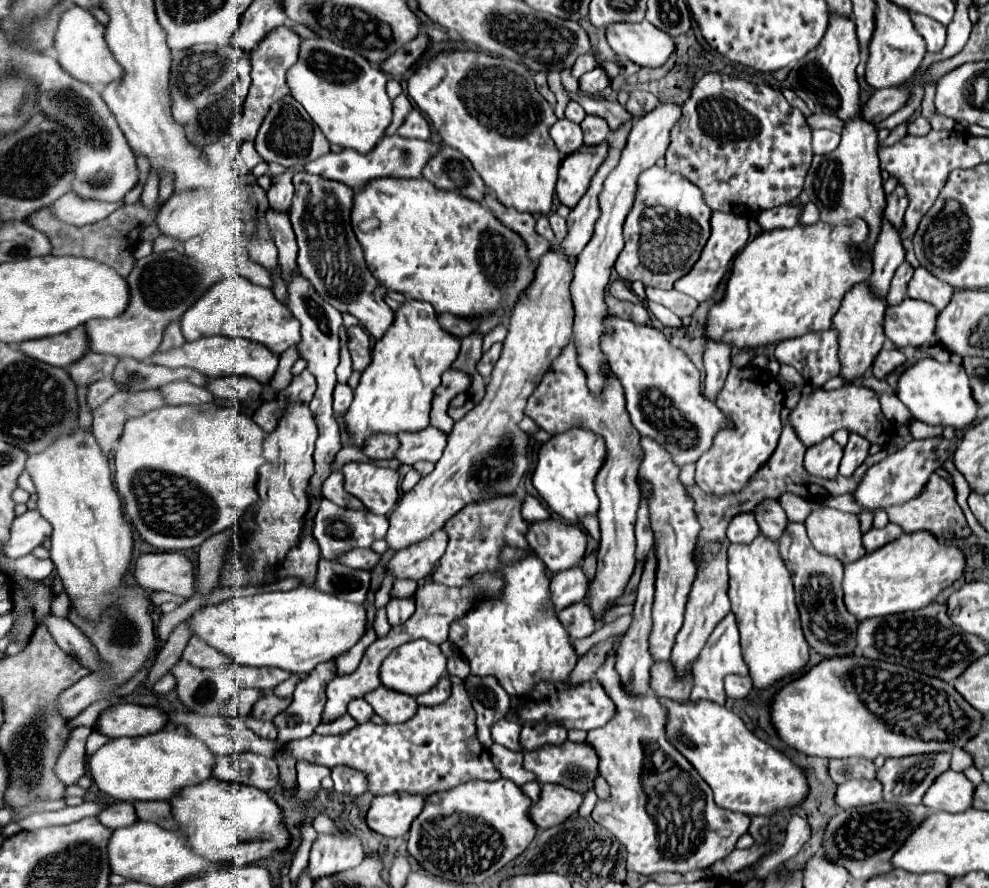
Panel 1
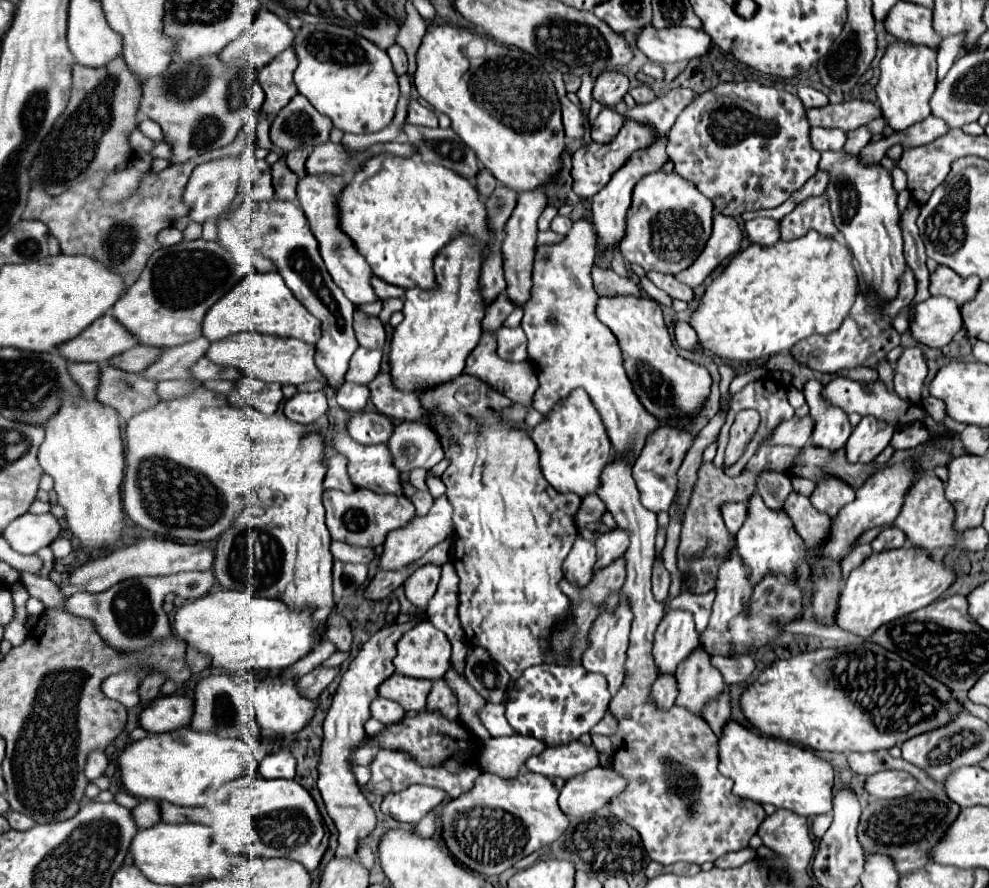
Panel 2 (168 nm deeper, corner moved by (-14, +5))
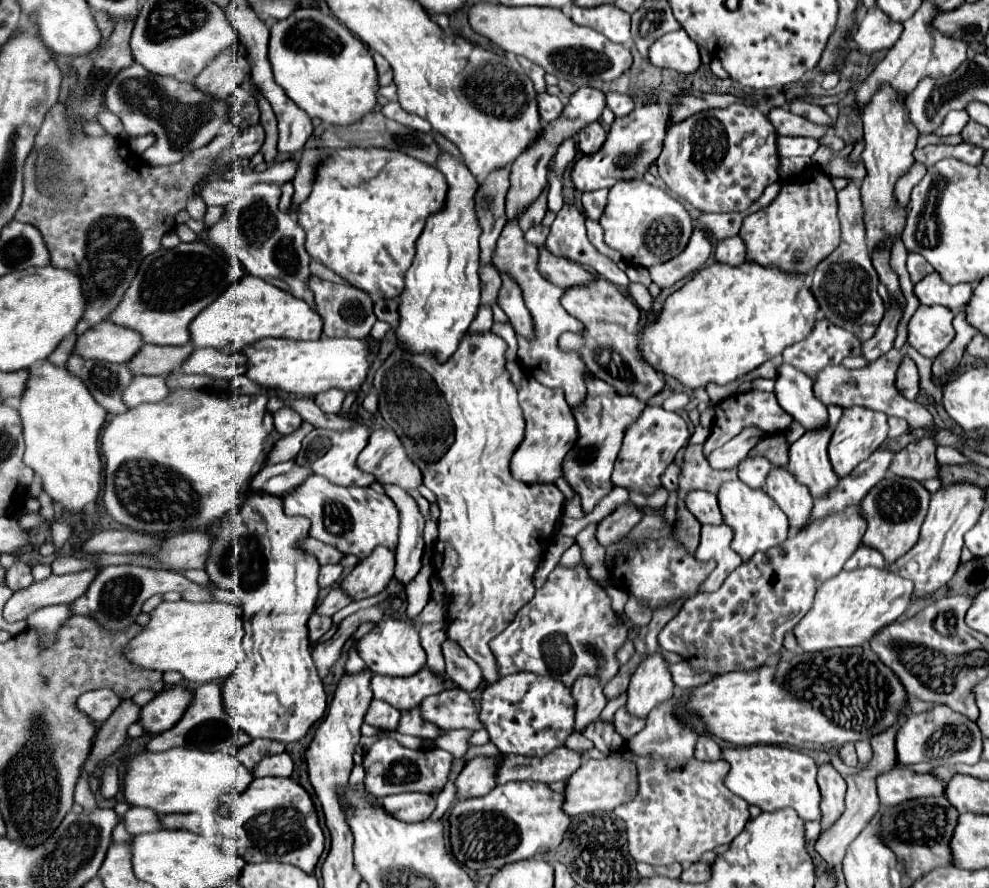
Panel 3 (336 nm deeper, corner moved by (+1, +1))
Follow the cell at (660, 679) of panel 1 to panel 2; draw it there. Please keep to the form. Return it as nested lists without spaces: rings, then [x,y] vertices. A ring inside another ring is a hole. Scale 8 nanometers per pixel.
[[[660,675],[652,685],[652,699],[662,709],[670,709],[676,701],[676,677],[674,675]]]

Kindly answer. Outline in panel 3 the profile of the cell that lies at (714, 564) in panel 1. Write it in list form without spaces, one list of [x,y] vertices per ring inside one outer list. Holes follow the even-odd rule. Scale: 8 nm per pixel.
[[[669,699],[665,703],[661,703],[661,707],[653,709],[649,715],[647,715],[647,723],[645,723],[645,729],[639,731],[635,737],[631,737],[629,741],[625,741],[625,747],[633,753],[633,755],[649,755],[651,759],[661,759],[665,761],[667,769],[669,771],[679,771],[681,767],[685,767],[685,763],[689,759],[693,759],[693,751],[695,751],[695,743],[697,743],[697,735],[681,725],[677,721],[677,717],[673,715],[673,709],[675,709],[675,701]]]

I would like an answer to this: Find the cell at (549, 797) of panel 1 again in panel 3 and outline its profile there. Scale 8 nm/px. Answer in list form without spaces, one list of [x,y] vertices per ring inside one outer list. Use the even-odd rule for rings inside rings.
[[[607,755],[601,759],[585,759],[581,767],[571,775],[565,789],[565,813],[593,813],[593,811],[613,811],[621,803],[633,801],[637,795],[637,769],[633,763],[623,759],[621,755]]]

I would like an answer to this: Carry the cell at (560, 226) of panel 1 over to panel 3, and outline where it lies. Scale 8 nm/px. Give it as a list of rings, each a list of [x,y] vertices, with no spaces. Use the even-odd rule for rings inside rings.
[[[537,225],[537,227],[531,227],[531,229],[525,233],[525,241],[531,243],[531,245],[535,245],[535,247],[543,247],[547,235],[549,235],[549,227]]]

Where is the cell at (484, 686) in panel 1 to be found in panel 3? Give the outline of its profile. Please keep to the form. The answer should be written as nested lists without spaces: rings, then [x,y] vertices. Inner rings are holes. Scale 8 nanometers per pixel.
[[[453,641],[443,643],[443,657],[447,665],[447,677],[465,691],[475,691],[483,683],[479,665]]]

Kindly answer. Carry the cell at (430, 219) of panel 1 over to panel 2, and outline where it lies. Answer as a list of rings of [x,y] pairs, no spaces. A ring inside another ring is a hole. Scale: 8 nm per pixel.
[[[376,155],[374,159],[366,161],[356,171],[354,181],[346,185],[340,197],[342,229],[354,239],[356,249],[366,257],[376,277],[382,277],[384,281],[404,289],[432,289],[436,285],[434,259],[456,235],[476,237],[484,247],[488,247],[492,231],[486,219],[488,211],[484,207],[484,201],[480,201],[480,193],[468,179],[456,175],[454,171],[448,171],[446,167],[396,155]]]

